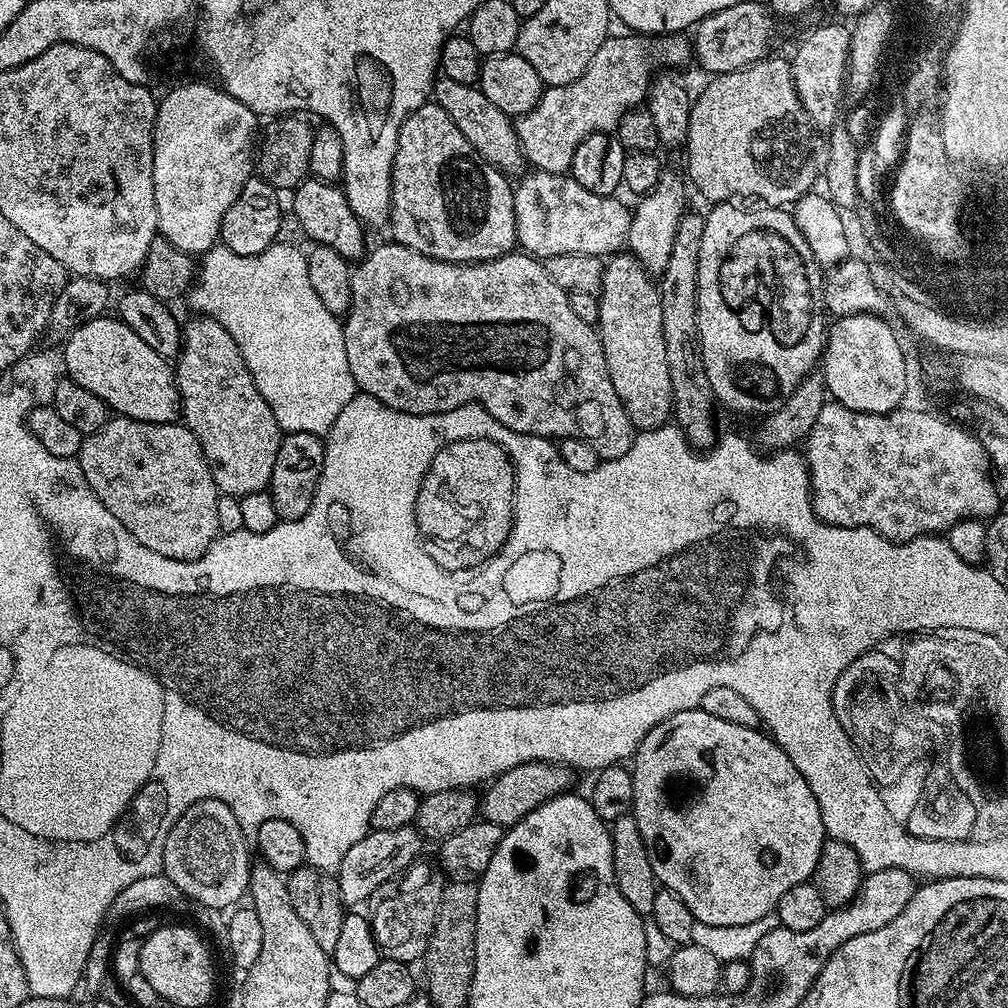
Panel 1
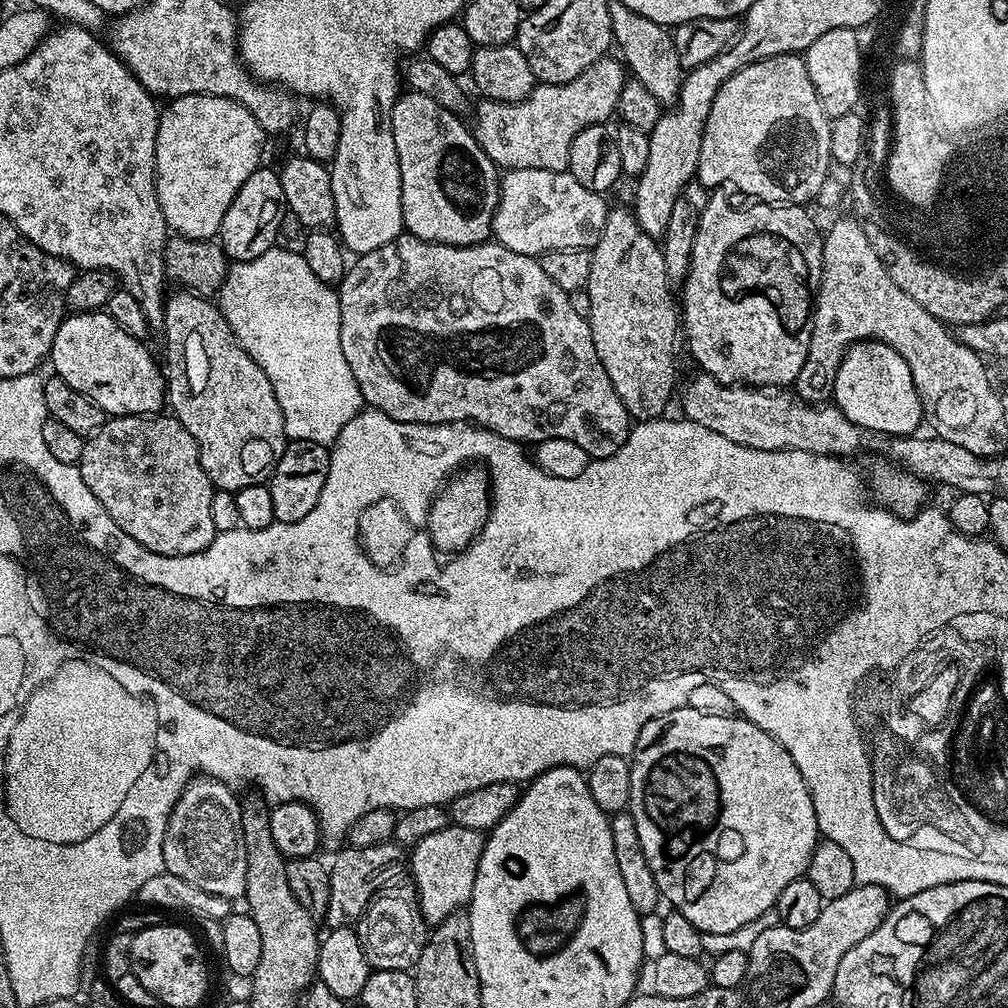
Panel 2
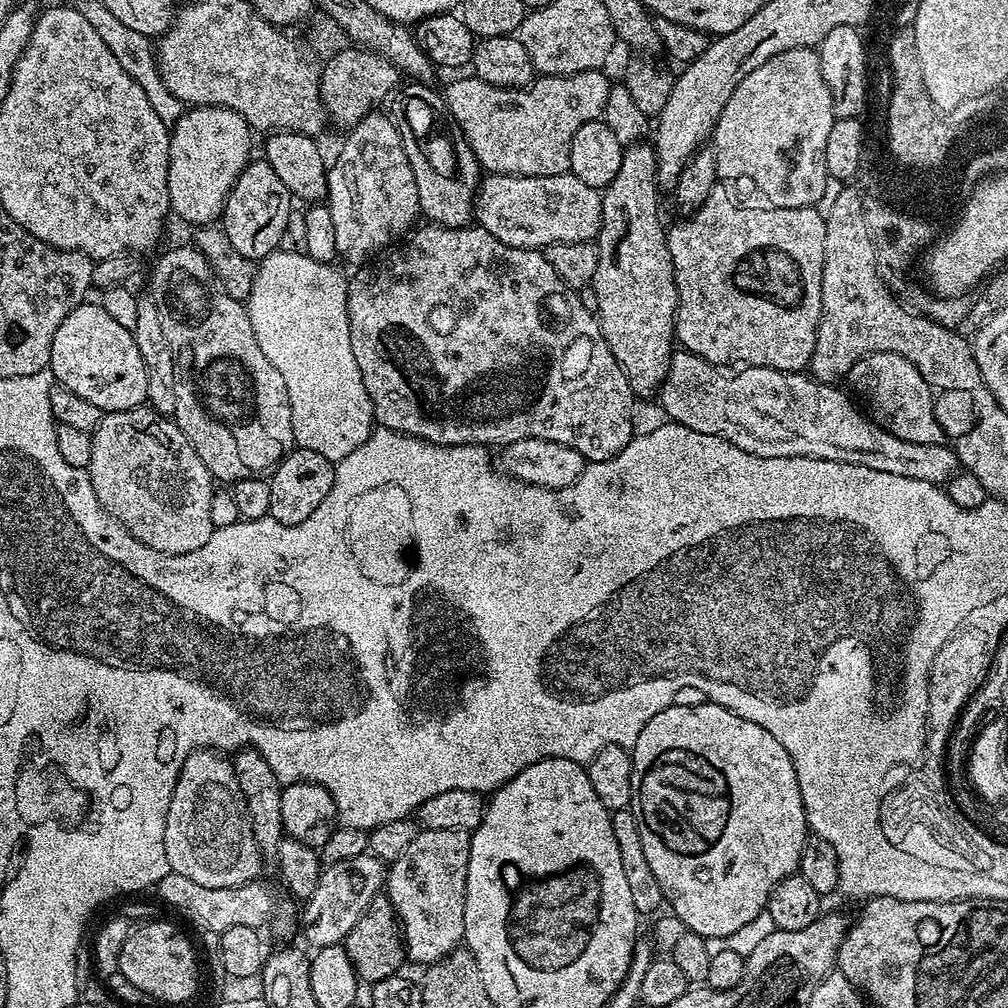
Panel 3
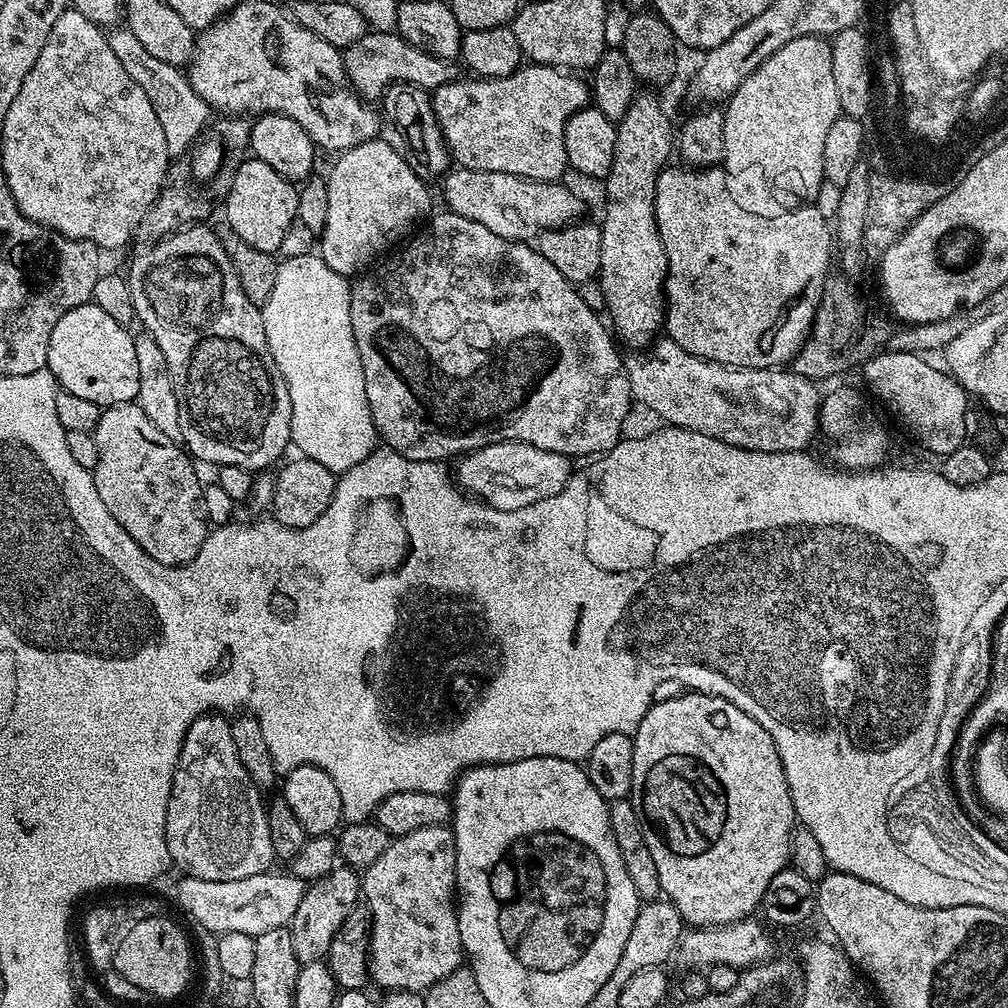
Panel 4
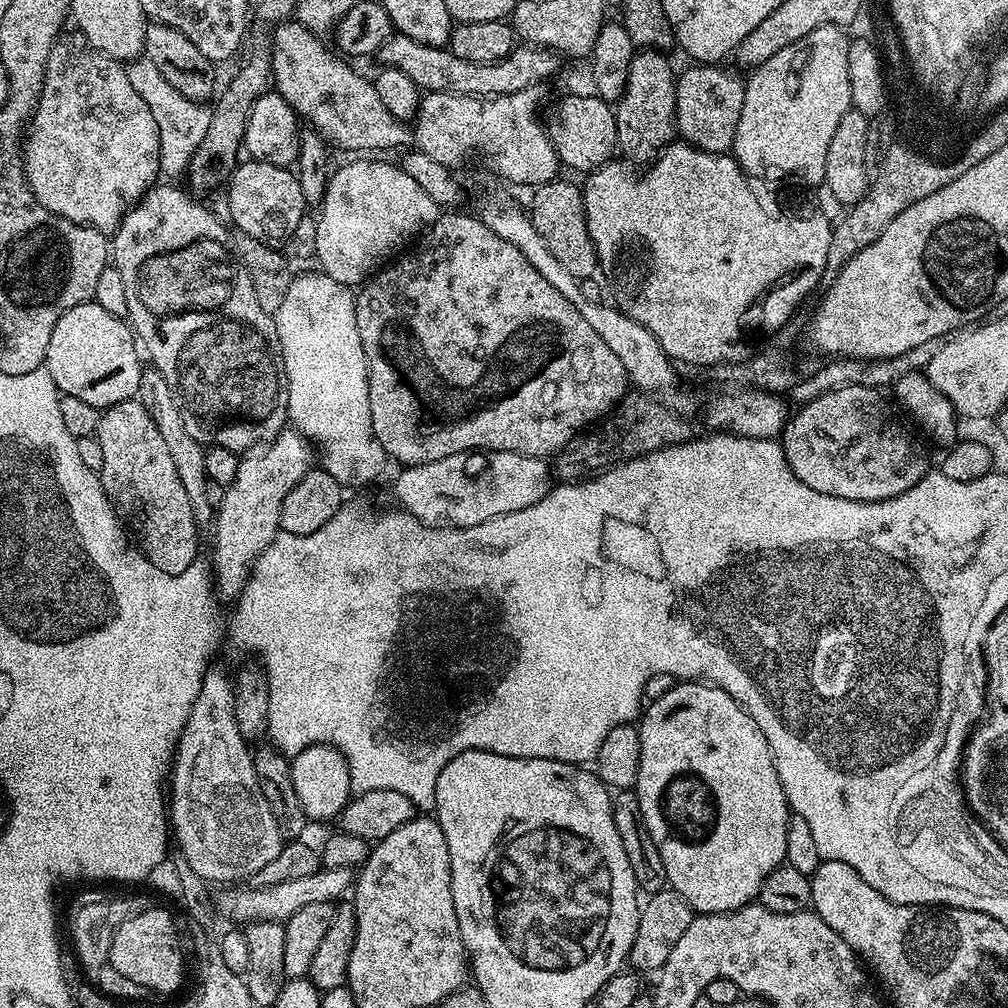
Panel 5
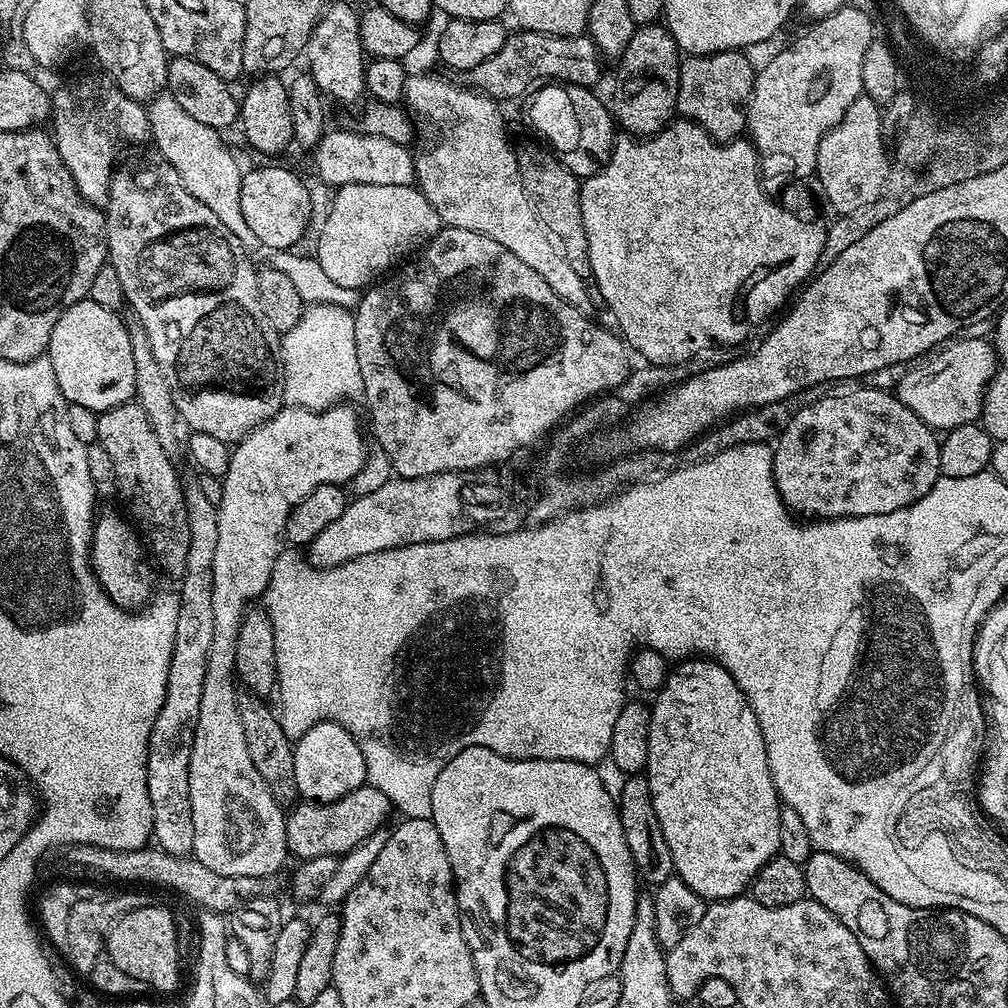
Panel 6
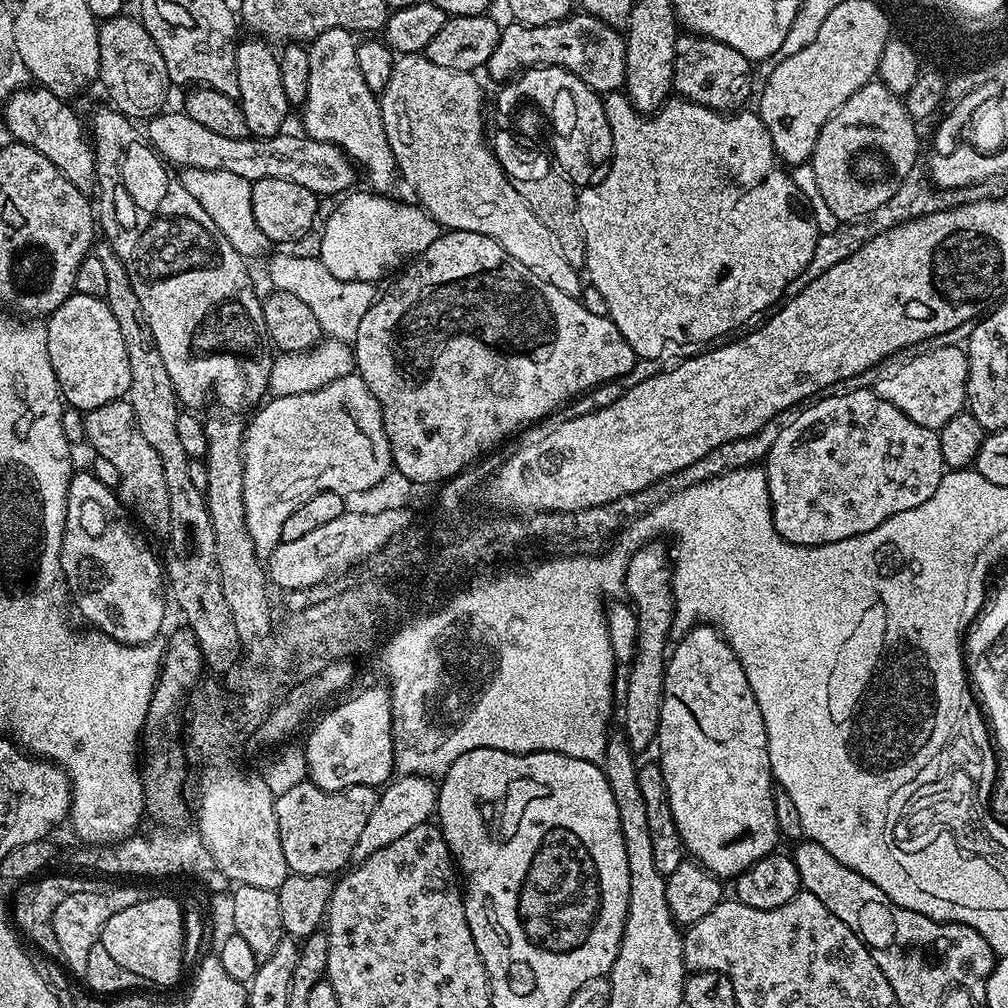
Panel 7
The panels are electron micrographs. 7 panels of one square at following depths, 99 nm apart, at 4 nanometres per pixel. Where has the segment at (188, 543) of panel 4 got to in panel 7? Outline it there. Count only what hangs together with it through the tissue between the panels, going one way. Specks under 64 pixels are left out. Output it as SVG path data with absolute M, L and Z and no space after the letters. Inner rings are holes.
M121 398L84 413L84 438L89 445L92 443L91 451L95 455L108 459L114 470L118 470L120 502L135 517L139 527L167 529L170 522L170 497L166 494L162 458L158 458L150 442L146 442L146 438L142 438L136 429L134 410L128 405L127 399Z

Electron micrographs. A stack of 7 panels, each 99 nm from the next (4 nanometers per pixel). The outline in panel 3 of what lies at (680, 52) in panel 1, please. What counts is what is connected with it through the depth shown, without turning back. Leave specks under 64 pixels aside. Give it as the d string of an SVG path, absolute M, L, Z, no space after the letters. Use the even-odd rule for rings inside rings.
M603 71L579 72L573 76L541 75L533 79L527 88L499 88L482 82L474 74L464 74L445 92L442 104L448 107L451 123L464 133L464 140L474 150L481 169L488 174L502 176L557 176L570 169L570 146L574 134L586 126L586 122L603 117L610 80Z

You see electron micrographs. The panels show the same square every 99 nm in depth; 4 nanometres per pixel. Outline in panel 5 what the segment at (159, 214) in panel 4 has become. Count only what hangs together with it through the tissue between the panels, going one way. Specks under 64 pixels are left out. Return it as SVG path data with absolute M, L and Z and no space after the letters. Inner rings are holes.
M256 48L248 56L248 64L244 64L232 76L232 81L215 97L211 105L210 126L206 136L191 158L190 175L196 188L212 188L215 184L223 185L236 169L238 157L242 152L242 141L246 122L250 118L250 110L254 102L269 91L270 81L274 76L274 64L262 49Z

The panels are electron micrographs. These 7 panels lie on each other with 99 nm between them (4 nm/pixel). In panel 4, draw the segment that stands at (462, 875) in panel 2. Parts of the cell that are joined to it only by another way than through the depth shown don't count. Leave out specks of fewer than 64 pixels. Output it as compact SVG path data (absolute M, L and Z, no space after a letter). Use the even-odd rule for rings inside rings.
M426 826L422 830L414 830L405 836L395 837L389 843L388 848L382 852L381 857L376 859L369 868L362 872L362 900L372 911L370 915L370 980L377 984L380 990L397 992L398 990L410 990L411 992L423 993L431 984L436 984L442 978L446 978L455 968L465 963L464 947L458 934L458 893L456 891L456 839L448 826Z

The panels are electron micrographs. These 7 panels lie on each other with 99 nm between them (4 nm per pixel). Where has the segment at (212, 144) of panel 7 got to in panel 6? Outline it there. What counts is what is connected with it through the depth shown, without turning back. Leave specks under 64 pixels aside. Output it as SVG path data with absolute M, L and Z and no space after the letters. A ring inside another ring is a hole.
M363 130L356 132L325 131L324 137L316 143L312 156L312 168L316 176L324 184L332 184L333 189L347 184L369 184L370 186L406 186L416 184L416 162L414 152L407 144L390 142L390 138L375 136Z

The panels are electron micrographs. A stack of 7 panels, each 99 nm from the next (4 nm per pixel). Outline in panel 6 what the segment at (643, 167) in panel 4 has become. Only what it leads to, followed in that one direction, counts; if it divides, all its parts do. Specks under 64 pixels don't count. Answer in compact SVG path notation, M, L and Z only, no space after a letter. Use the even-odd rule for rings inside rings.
M663 23L641 24L637 27L634 38L626 42L626 50L620 55L616 68L616 89L610 99L610 111L615 123L620 124L625 133L637 138L647 138L656 135L672 123L677 115L676 103L678 102L678 74L682 53L677 48L674 38L669 34Z

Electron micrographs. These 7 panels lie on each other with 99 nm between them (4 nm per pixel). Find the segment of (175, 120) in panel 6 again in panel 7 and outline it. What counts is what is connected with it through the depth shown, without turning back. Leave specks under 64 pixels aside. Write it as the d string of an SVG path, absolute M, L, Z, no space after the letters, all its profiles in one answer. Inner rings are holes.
M201 168L183 169L180 174L183 186L189 191L206 214L214 219L214 224L246 260L260 258L271 253L272 242L262 230L258 230L253 212L253 183L230 171L208 171ZM270 250L270 251L269 251Z

